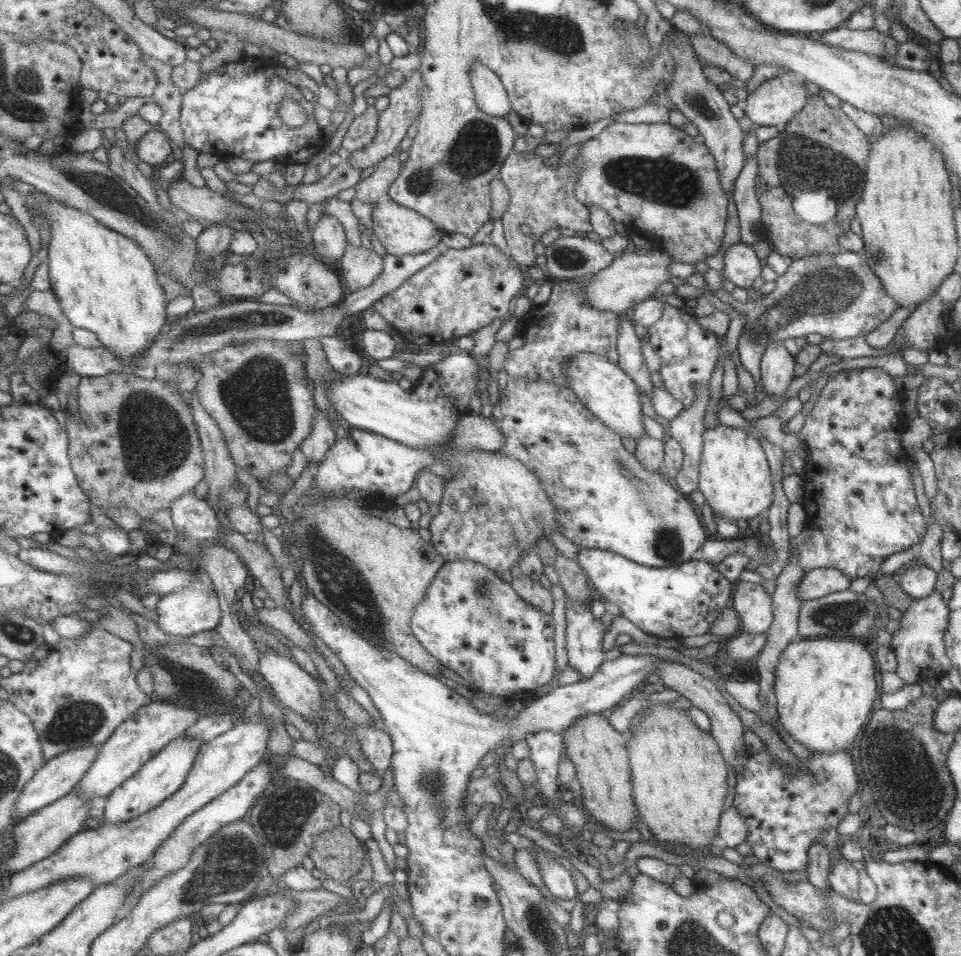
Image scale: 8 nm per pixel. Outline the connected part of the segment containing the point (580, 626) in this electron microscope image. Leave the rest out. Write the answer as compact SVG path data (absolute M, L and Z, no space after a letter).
M569 599L565 610L568 666L586 679L605 659L601 645L606 629L599 619L592 617L586 604Z

